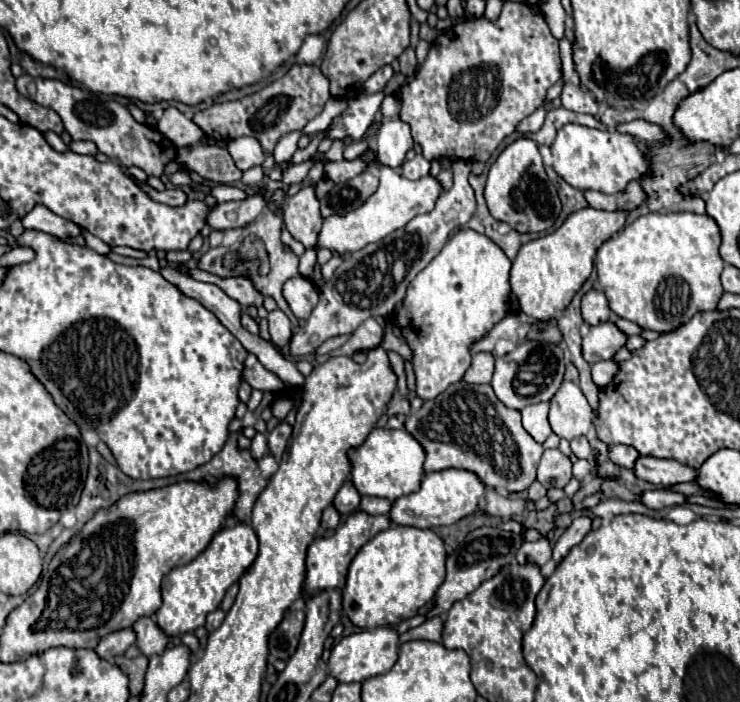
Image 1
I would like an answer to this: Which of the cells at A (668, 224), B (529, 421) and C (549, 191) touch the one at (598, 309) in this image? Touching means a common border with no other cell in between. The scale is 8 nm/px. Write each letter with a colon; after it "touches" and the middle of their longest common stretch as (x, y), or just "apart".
A: touches (607, 300)
B: apart
C: apart

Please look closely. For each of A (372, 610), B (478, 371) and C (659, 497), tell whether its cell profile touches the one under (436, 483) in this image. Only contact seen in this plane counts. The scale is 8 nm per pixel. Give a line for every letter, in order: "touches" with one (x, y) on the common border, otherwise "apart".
A: touches (413, 526)
B: apart
C: apart

